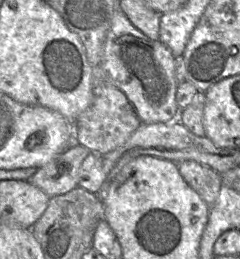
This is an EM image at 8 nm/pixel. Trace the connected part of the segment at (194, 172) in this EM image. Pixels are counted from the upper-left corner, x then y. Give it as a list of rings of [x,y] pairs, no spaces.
[[[193,160],[178,163],[178,171],[186,183],[212,206],[222,186],[221,176],[211,168]]]

